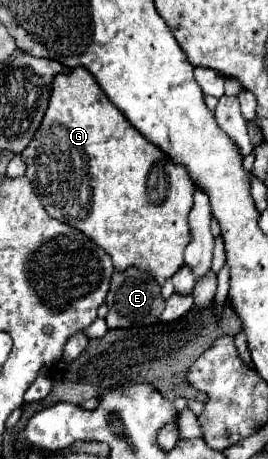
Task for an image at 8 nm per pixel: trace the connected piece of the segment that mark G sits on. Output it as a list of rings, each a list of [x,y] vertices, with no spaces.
[[[85,67],[73,69],[71,75],[61,73],[55,77],[47,113],[29,147],[23,151],[23,163],[27,167],[25,177],[31,181],[45,211],[57,221],[79,229],[105,249],[113,259],[115,271],[137,267],[163,285],[177,269],[181,269],[183,251],[191,241],[187,217],[193,207],[195,187],[185,167],[171,163],[159,147],[149,143],[109,101]]]

